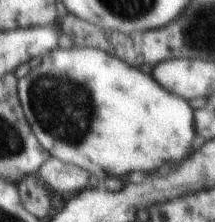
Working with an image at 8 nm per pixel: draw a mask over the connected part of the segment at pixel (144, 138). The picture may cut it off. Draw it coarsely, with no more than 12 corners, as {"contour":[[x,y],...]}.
{"contour":[[100,49],[19,81],[43,149],[99,178],[177,163],[191,107]]}

